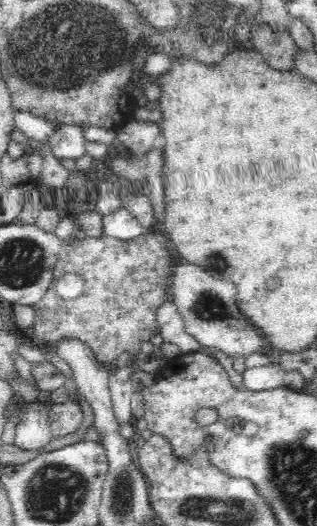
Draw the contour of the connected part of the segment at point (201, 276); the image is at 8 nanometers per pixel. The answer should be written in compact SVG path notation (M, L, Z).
M178 257L178 265L174 265L171 272L170 299L178 308L180 316L182 316L185 331L196 340L197 347L216 349L233 359L236 359L236 357L246 358L251 353L267 354L270 350L267 340L263 339L263 335L260 335L259 331L250 325L250 320L246 319L246 315L242 315L242 312L238 311L234 285L228 283L228 281L224 281L224 279L212 277L202 267L184 265L179 259L180 257Z

